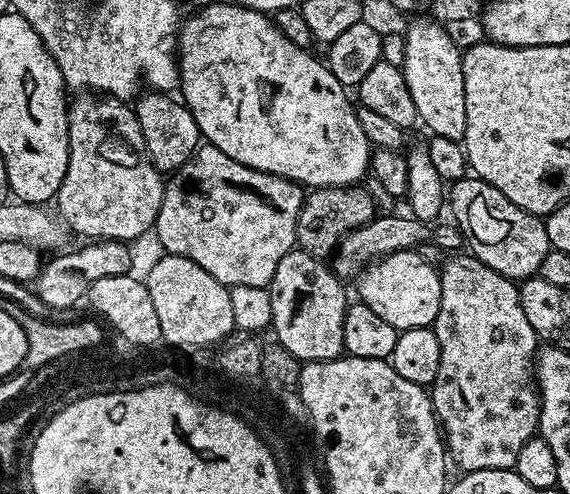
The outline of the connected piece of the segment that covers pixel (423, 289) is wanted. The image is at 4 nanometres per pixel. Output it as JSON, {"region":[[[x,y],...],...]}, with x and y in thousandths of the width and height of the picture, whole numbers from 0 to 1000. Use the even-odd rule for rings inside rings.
{"region":[[[704,506],[649,532],[626,565],[626,601],[660,640],[681,648],[700,672],[732,660],[760,662],[772,632],[772,555],[726,506]]]}

